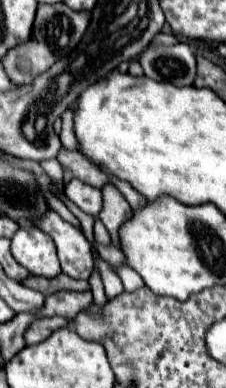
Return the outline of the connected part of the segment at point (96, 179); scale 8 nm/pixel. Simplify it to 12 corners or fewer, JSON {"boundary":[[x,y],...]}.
{"boundary":[[60,149],[64,185],[80,179],[102,187],[108,179],[80,151]]}

